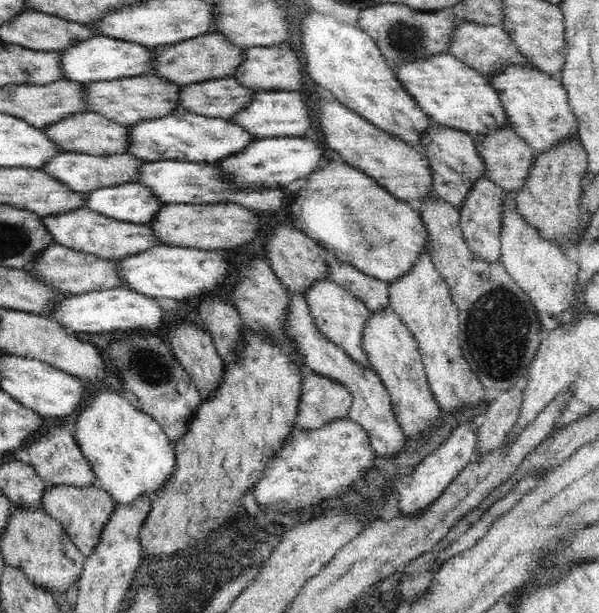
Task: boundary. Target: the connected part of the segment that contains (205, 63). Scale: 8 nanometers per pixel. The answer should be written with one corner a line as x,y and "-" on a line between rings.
214,32
153,48
156,50
156,58
152,73
179,86
208,79
233,77
236,69
242,64
247,49
247,47
233,45
226,37

